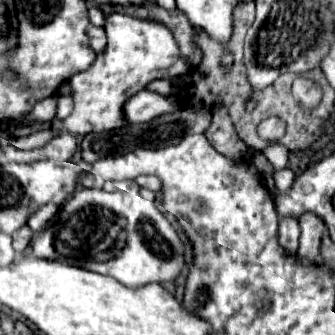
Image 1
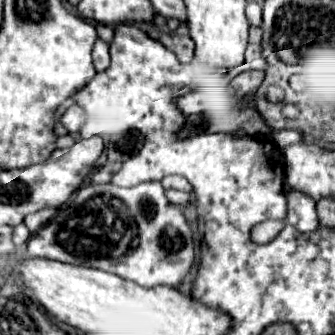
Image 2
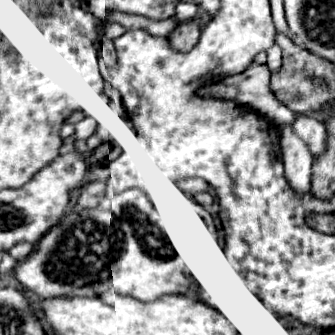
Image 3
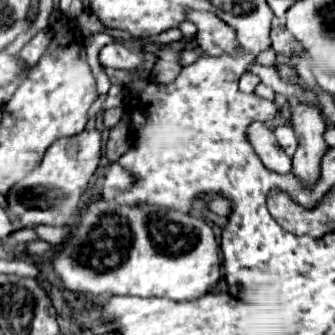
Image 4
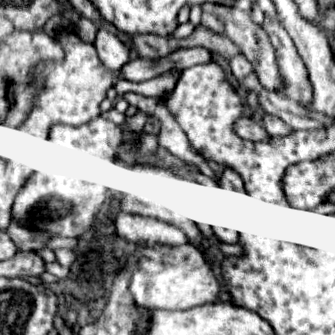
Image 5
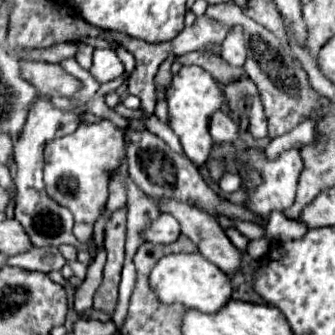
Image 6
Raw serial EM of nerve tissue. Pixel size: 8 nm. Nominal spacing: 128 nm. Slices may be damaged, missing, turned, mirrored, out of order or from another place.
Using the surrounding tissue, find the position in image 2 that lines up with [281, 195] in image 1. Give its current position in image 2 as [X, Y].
[299, 198]

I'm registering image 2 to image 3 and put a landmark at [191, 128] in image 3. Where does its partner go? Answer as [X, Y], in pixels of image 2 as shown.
[199, 135]

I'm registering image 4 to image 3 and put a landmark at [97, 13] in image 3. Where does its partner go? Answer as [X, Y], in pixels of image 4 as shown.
[90, 7]

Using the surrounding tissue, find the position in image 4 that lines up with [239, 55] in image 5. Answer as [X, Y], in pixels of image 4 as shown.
[240, 64]

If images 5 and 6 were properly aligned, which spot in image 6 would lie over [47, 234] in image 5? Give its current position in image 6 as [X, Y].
[54, 220]

